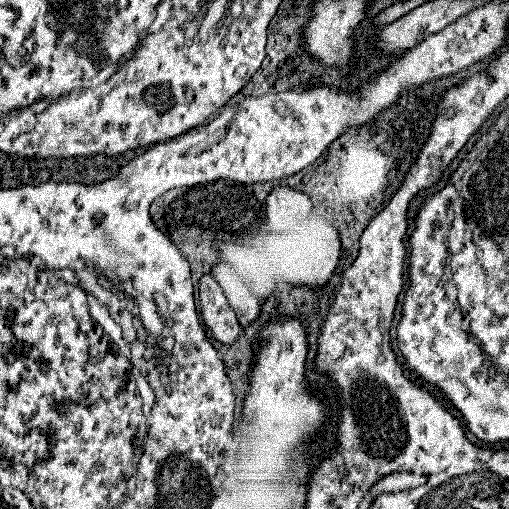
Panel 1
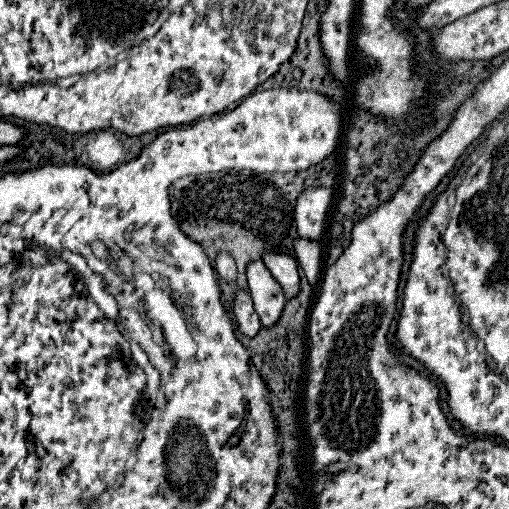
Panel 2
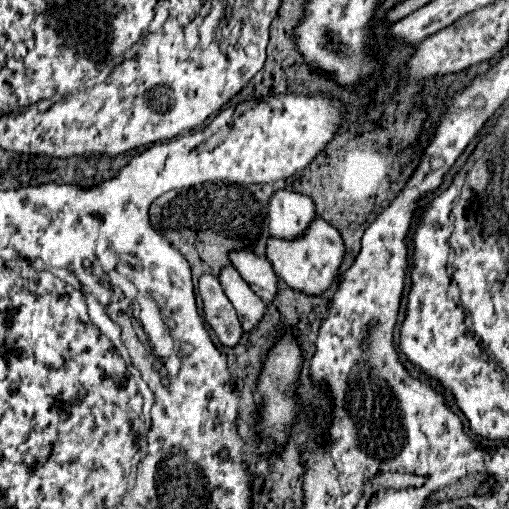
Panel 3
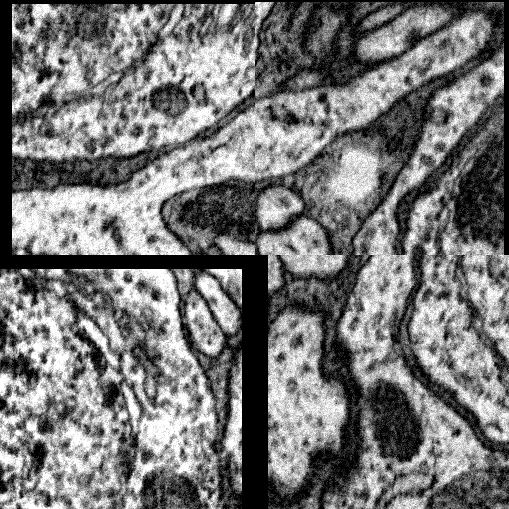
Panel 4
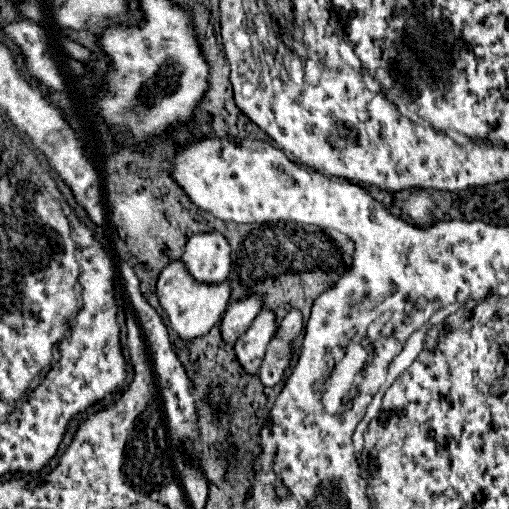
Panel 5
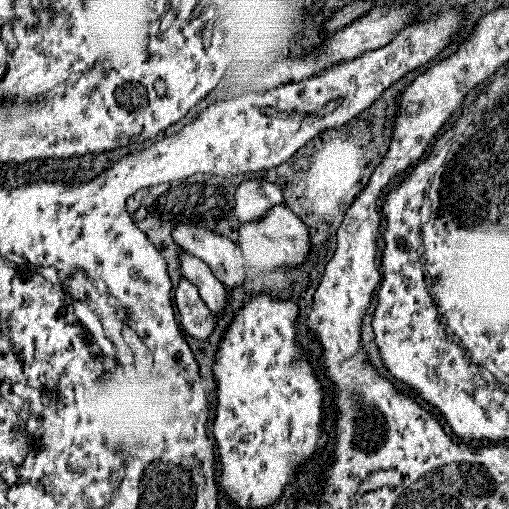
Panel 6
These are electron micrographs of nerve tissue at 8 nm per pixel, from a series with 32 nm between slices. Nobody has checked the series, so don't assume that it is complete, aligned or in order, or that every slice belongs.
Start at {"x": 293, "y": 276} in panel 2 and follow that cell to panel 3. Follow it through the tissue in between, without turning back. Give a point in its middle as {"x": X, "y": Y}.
{"x": 257, "y": 272}

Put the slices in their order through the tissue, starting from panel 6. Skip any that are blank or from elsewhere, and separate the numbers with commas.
6, 4, 1, 3, 5, 2

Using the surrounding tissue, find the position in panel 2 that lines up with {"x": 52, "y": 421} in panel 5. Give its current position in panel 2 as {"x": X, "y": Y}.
{"x": 457, "y": 385}

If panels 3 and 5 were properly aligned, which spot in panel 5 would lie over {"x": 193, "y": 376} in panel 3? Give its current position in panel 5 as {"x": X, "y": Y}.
{"x": 310, "y": 414}

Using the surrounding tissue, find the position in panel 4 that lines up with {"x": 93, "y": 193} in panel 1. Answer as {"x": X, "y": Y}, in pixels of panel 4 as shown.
{"x": 105, "y": 196}

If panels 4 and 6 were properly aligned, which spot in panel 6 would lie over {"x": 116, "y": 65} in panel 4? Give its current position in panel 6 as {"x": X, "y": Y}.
{"x": 77, "y": 63}

